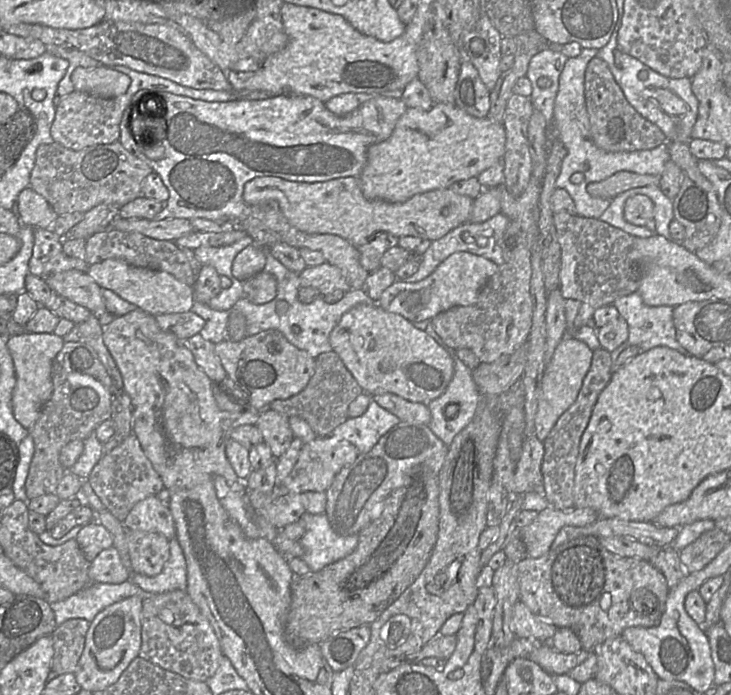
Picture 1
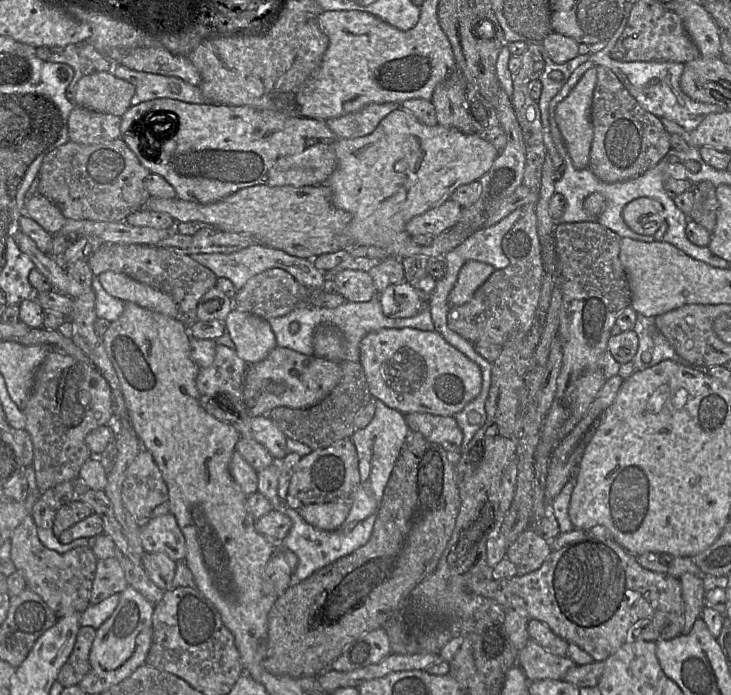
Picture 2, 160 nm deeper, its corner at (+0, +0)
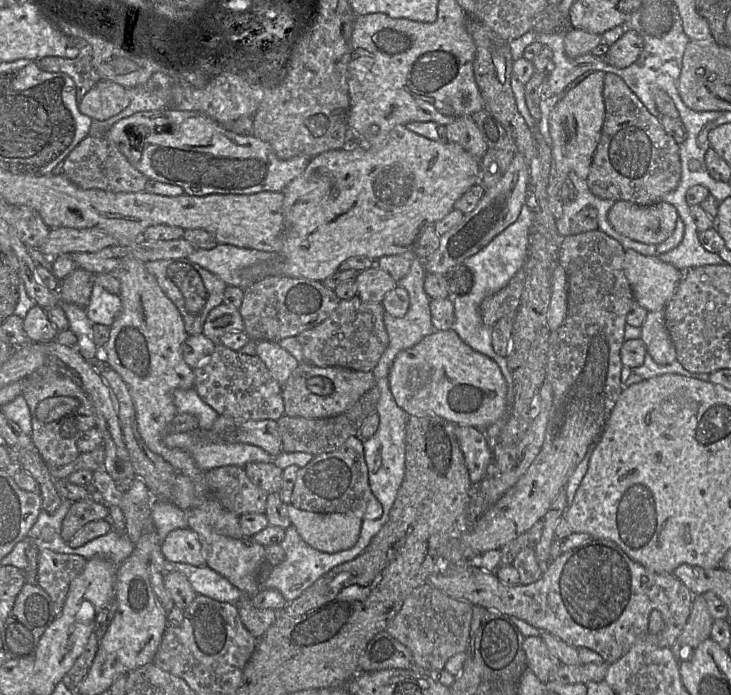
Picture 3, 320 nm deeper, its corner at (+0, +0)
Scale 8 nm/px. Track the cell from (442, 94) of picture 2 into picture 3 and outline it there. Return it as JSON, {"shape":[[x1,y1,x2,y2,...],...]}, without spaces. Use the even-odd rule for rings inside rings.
{"shape":[[462,116,447,125,446,138,448,142,459,144,478,162,488,150,487,144,471,116]]}

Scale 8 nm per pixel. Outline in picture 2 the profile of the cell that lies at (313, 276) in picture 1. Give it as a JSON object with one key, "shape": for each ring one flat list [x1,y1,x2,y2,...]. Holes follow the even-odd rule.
{"shape":[[342,270,331,277,337,293,348,302,367,302,378,297,373,279,366,271]]}

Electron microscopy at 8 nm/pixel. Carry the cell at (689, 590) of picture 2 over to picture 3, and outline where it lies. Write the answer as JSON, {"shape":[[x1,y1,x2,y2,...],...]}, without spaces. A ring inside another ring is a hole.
{"shape":[[694,595,687,623,671,647,678,662,691,660,697,647,711,637,713,621,704,596]]}

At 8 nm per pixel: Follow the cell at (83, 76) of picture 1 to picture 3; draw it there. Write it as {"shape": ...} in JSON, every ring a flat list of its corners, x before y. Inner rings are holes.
{"shape":[[100,80,84,95,78,108,92,120,104,121,118,115,128,105,128,89,109,80]]}

